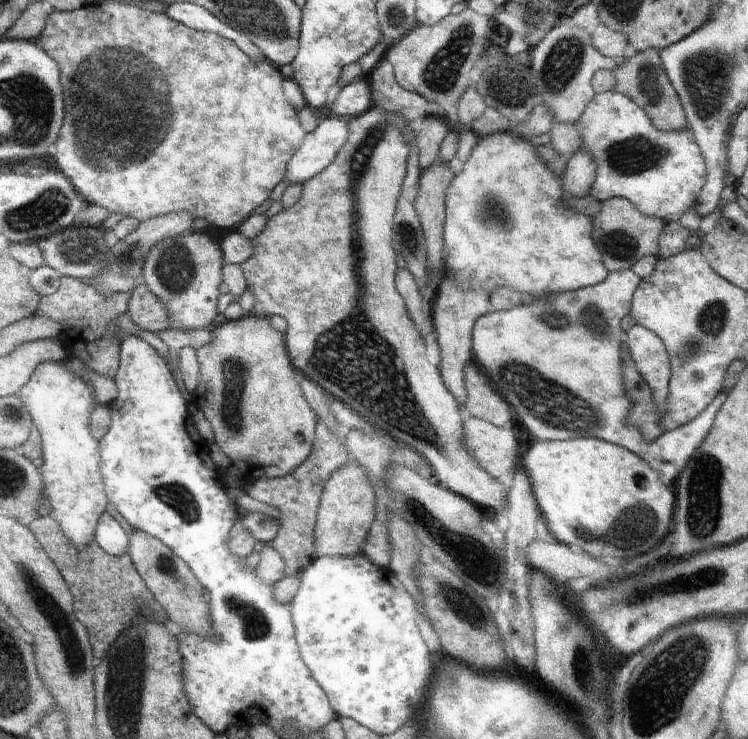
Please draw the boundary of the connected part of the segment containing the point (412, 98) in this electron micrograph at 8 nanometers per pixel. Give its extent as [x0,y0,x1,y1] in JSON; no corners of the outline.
[365,58,444,122]

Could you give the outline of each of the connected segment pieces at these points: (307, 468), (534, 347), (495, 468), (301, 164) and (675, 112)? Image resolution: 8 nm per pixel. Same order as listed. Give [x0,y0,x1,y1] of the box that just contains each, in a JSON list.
[[243,419,350,576],[472,269,730,472],[464,416,520,486],[286,116,349,185],[613,48,689,133]]

